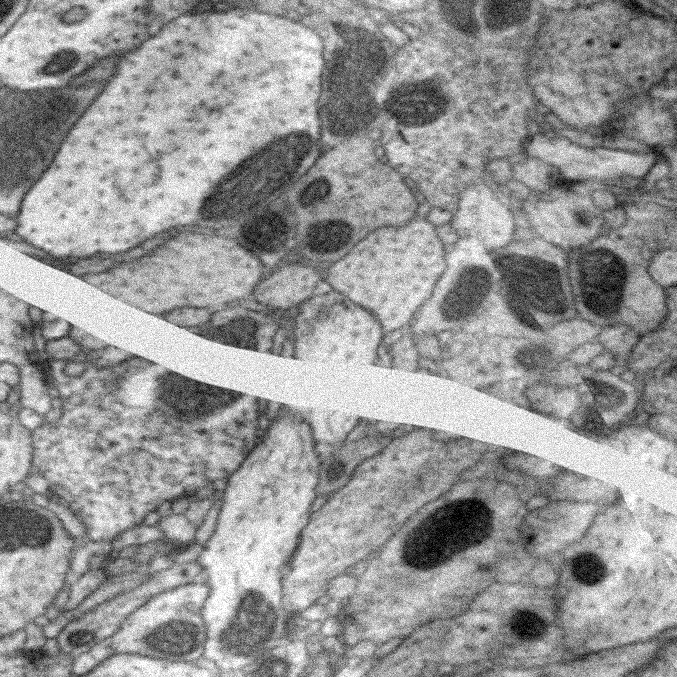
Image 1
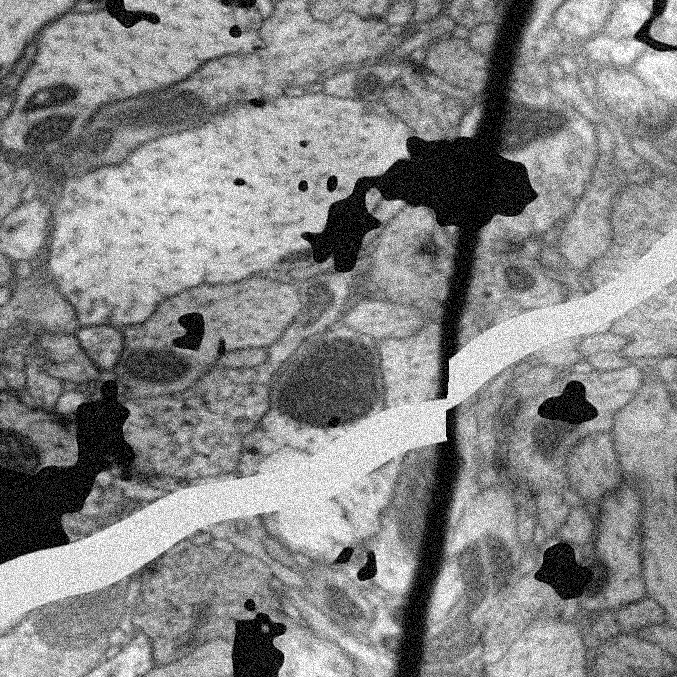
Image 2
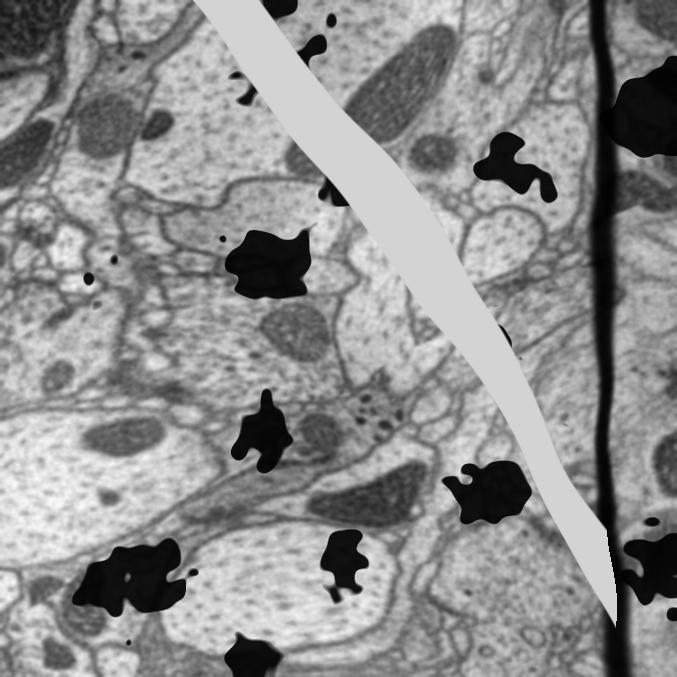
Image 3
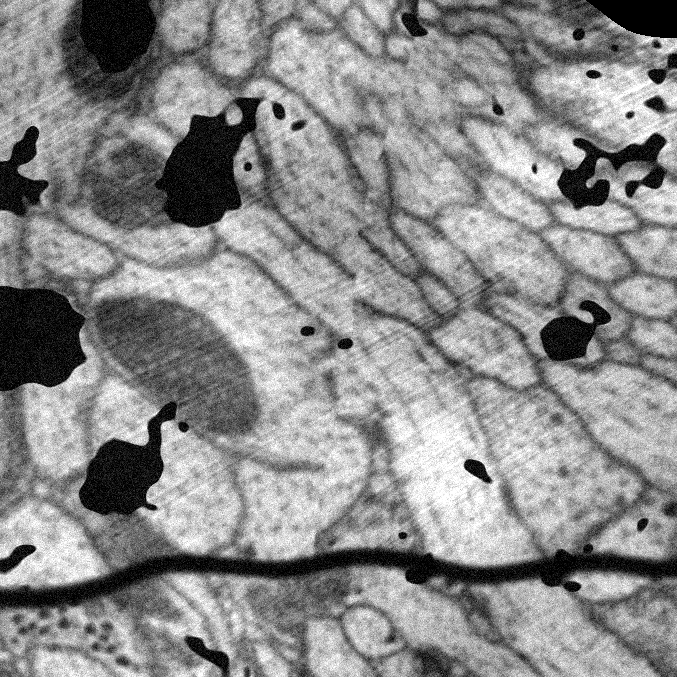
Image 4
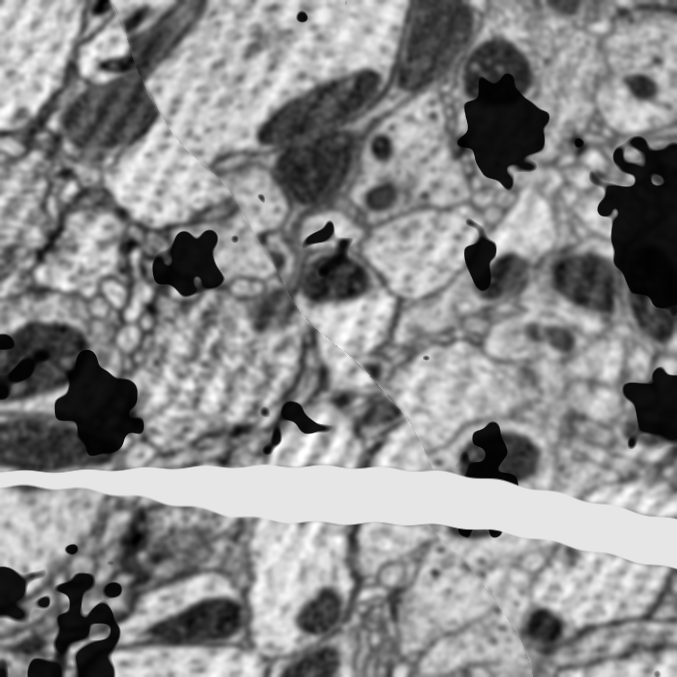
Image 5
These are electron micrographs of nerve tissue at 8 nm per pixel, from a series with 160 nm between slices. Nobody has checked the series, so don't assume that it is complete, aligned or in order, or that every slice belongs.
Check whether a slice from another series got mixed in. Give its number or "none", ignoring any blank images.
4

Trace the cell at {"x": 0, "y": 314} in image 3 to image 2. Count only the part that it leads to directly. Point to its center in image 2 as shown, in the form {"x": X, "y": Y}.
{"x": 5, "y": 460}

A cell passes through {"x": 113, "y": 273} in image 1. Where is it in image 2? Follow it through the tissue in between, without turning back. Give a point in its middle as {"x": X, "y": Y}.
{"x": 165, "y": 355}

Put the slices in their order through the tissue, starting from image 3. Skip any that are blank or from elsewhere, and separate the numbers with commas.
3, 1, 5, 2

